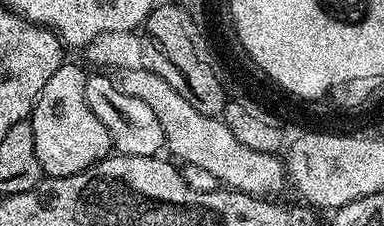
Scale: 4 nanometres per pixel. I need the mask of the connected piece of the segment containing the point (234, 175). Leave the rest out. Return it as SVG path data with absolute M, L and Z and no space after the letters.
M139 66L120 70L115 77L118 87L131 97L140 98L149 105L161 124L164 142L168 152L171 151L183 163L198 165L217 177L220 184L230 190L245 192L259 198L277 197L289 180L284 160L274 152L261 153L241 144L233 133L229 132L220 118L199 114L189 101L163 77L158 77L151 70Z

